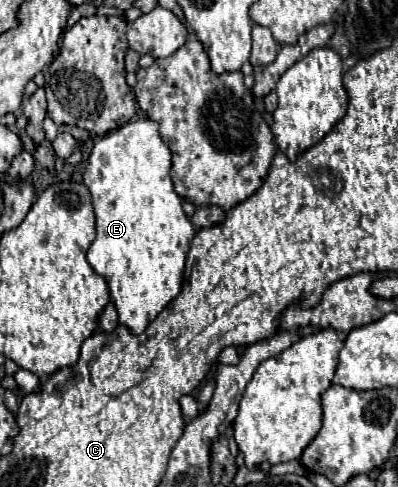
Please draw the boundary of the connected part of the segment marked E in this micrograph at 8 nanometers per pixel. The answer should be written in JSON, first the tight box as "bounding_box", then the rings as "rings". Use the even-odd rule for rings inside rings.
{"bounding_box":[84,118,196,334],"rings":[[[138,118],[122,126],[118,132],[110,132],[100,140],[94,140],[94,148],[84,170],[84,184],[92,194],[96,212],[96,240],[88,248],[86,258],[88,264],[108,282],[120,324],[128,326],[134,334],[142,334],[144,328],[168,306],[168,302],[180,294],[186,254],[196,234],[192,222],[182,210],[182,198],[174,190],[170,178],[170,148],[164,144],[158,126],[160,124],[154,120]]]}

